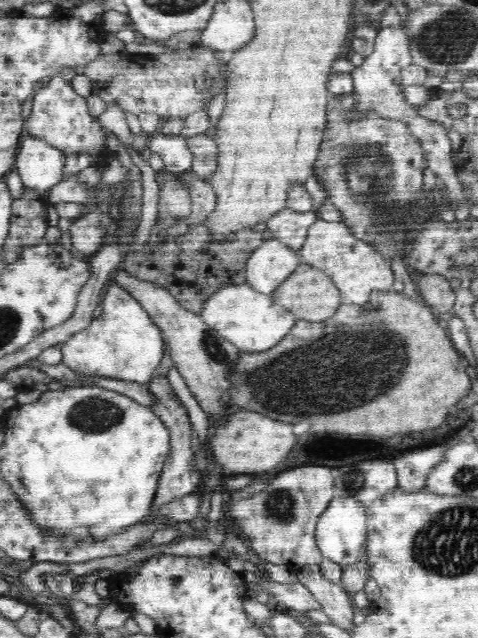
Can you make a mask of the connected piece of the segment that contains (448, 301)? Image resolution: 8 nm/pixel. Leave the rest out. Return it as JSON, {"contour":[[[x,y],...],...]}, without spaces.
{"contour":[[[422,274],[414,283],[422,295],[422,302],[431,306],[435,313],[453,311],[456,291],[451,289],[449,280],[444,276]]]}

